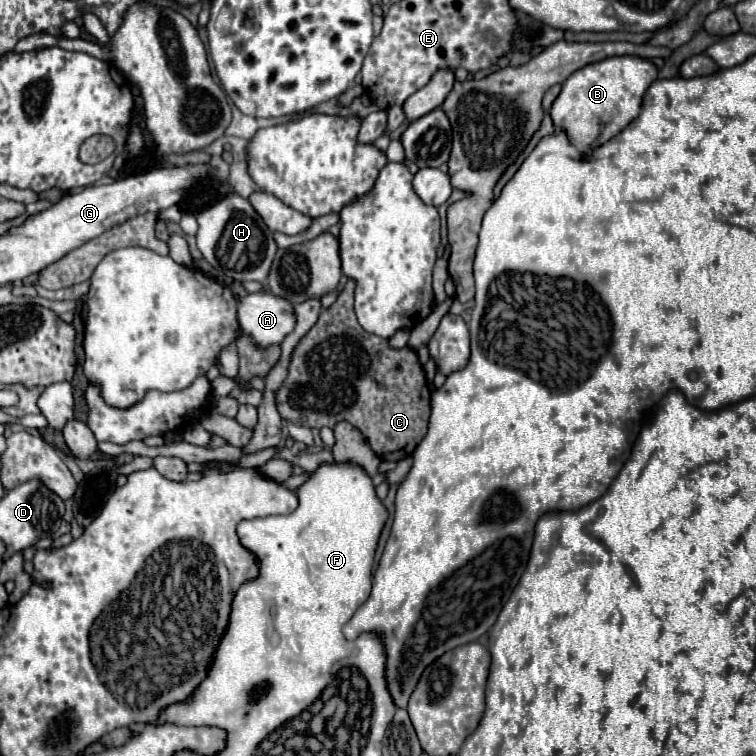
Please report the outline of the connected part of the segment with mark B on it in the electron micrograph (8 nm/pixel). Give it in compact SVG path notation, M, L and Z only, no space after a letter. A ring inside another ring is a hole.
M615 55L597 63L589 63L571 73L563 83L563 89L549 111L555 129L563 129L577 149L595 147L617 135L639 115L643 95L655 79L655 63L637 55Z

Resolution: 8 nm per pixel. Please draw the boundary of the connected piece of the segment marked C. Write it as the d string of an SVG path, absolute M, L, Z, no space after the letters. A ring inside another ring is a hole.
M349 279L345 283L343 293L339 293L337 301L319 315L317 323L295 347L289 365L289 375L281 391L277 393L277 409L283 419L311 429L333 429L339 421L347 421L363 433L363 437L369 441L371 449L379 459L397 463L399 459L411 455L417 443L427 433L431 391L427 387L427 379L417 361L415 351L411 351L409 347L395 351L387 345L387 339L367 333L357 323L357 317L353 313L353 291L355 281Z

